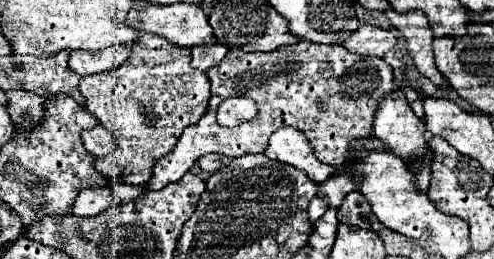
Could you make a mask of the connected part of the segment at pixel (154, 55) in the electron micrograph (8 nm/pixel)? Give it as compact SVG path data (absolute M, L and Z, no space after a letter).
M151 33L135 41L131 57L117 69L87 75L79 83L85 97L85 109L117 139L119 151L111 157L99 157L95 169L111 181L145 187L151 179L151 167L157 159L171 153L185 127L195 125L209 103L207 73L191 67L189 49L171 45Z

